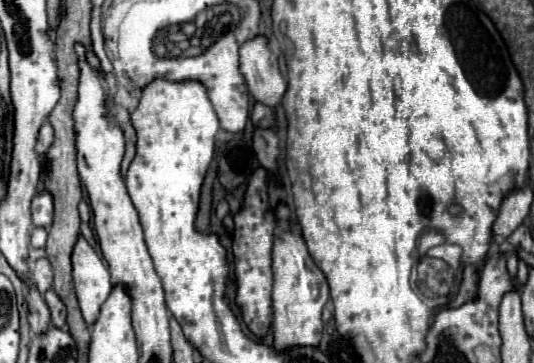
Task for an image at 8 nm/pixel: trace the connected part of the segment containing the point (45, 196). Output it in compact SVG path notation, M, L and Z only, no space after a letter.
M49 192L37 194L31 202L33 212L33 224L39 228L47 228L53 224L53 198Z

